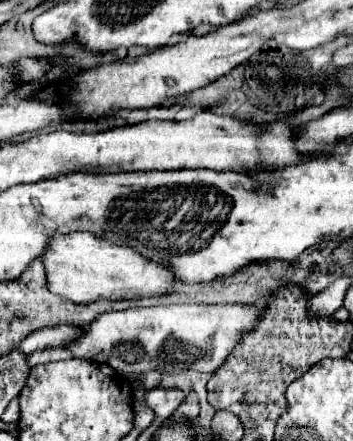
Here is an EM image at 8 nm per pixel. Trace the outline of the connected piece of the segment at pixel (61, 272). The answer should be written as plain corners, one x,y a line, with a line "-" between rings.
75,232
51,238
43,262
51,290
75,304
87,304
97,298
125,300
137,296
159,296
173,288
173,274
167,268
143,258
127,246
103,242
93,234

